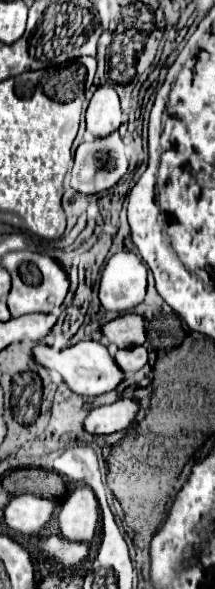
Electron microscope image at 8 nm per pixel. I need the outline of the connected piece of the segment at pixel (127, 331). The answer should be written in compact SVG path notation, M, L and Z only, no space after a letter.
M124 314L102 326L102 334L118 348L130 348L146 342L146 322L140 314Z

